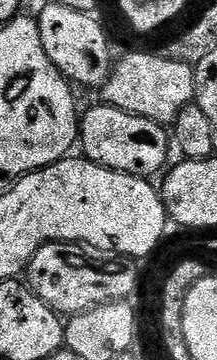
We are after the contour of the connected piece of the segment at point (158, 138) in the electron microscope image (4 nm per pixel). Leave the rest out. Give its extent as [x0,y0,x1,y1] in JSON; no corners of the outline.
[77,102,168,177]

